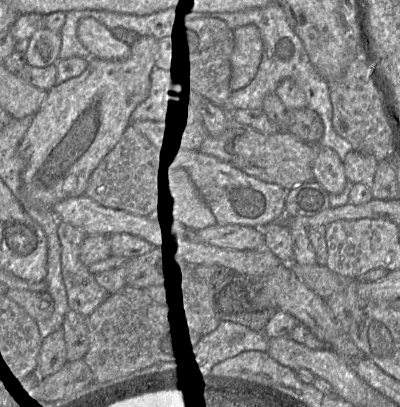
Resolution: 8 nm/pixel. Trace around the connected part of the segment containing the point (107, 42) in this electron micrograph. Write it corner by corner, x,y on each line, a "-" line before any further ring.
92,17
79,23
78,35
93,57
124,60
131,54
131,45
116,37
113,30

